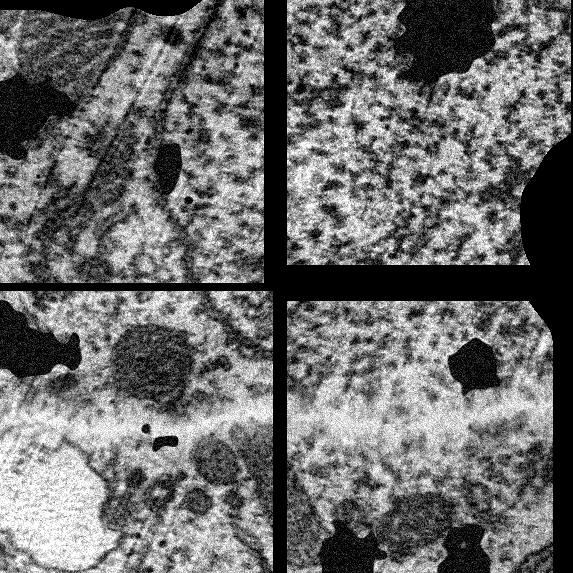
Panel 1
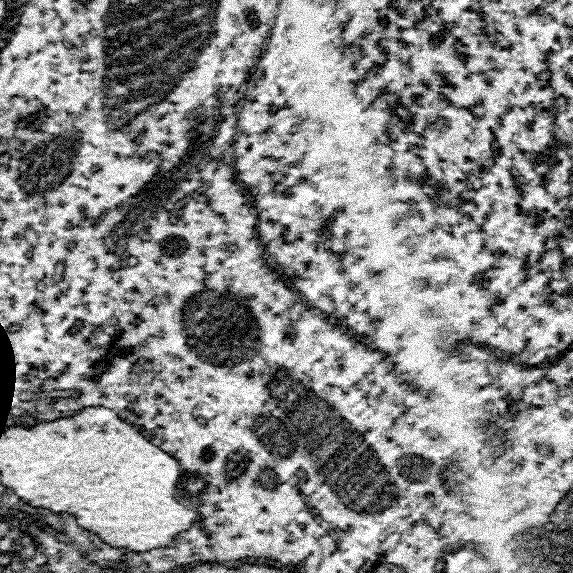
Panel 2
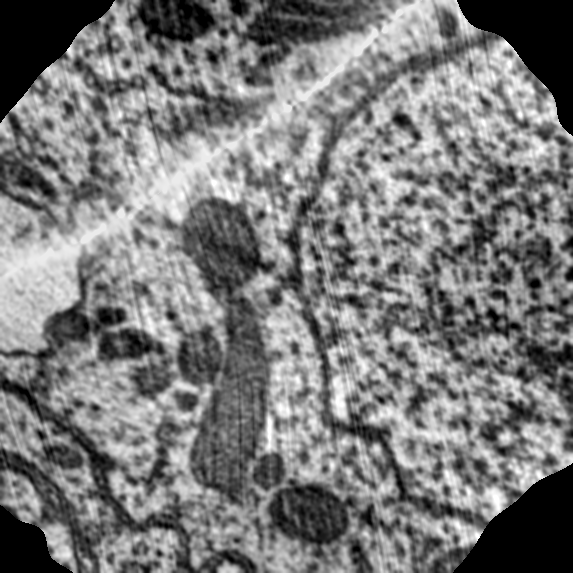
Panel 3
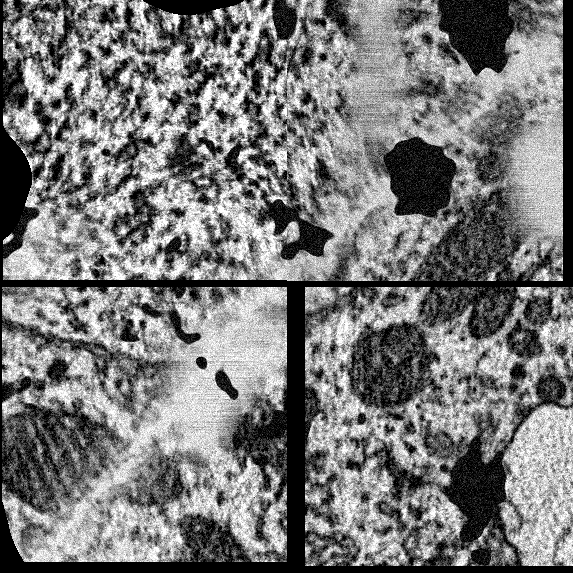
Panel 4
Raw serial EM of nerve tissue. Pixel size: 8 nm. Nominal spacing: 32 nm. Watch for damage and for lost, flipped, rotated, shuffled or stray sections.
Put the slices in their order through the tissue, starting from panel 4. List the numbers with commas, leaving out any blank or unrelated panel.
4, 2, 3, 1

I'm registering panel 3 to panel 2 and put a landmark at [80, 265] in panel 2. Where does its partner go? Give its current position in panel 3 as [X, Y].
[136, 102]

